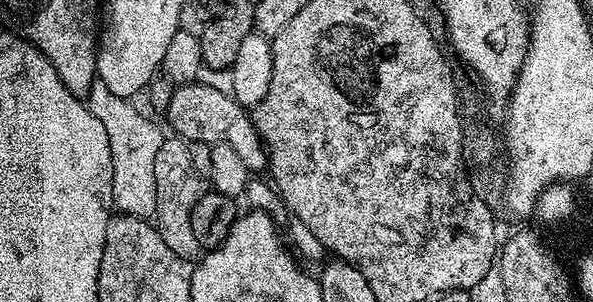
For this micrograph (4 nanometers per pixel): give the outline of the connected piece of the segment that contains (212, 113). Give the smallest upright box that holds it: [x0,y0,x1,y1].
[164,80,268,172]

